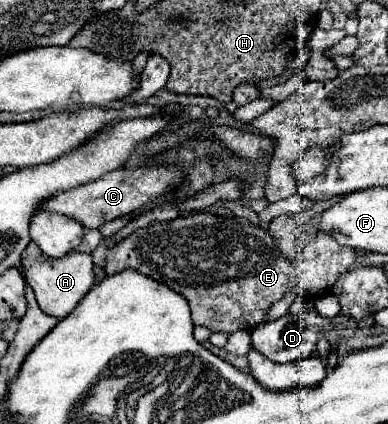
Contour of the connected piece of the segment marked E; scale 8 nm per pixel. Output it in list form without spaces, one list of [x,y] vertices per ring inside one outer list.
[[[193,213],[187,217],[177,217],[169,223],[155,223],[145,229],[133,231],[129,237],[125,237],[121,243],[111,247],[107,251],[107,275],[115,275],[123,269],[135,269],[171,289],[181,293],[193,313],[193,323],[203,325],[211,329],[213,333],[235,333],[241,331],[243,327],[253,329],[257,323],[261,323],[267,307],[271,307],[275,301],[283,299],[289,289],[295,293],[303,293],[307,301],[317,301],[323,295],[327,295],[329,289],[333,289],[335,281],[357,267],[357,251],[345,245],[339,245],[333,235],[329,233],[315,233],[307,235],[299,241],[301,249],[297,259],[291,263],[287,261],[281,251],[275,245],[273,235],[259,227],[253,225],[245,219],[221,219],[211,213]]]

